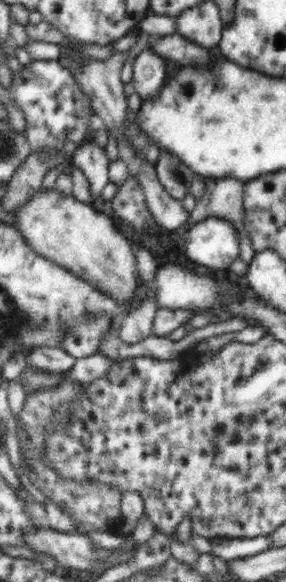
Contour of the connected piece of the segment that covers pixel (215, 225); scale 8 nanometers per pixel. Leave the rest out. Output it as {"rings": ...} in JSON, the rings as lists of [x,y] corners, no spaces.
{"rings":[[[209,216],[191,226],[189,232],[183,232],[183,250],[188,260],[207,266],[207,268],[229,268],[231,262],[239,256],[239,236],[229,221]]]}

